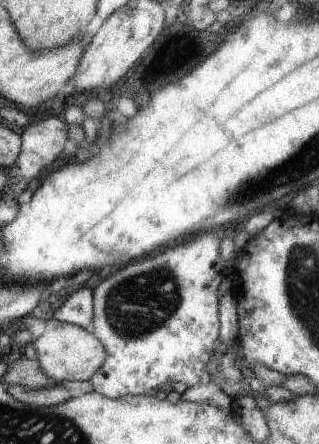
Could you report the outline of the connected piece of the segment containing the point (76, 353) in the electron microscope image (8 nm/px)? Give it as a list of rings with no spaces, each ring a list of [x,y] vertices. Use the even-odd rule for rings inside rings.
[[[54,318],[46,321],[43,334],[33,339],[33,347],[43,373],[58,383],[63,380],[89,381],[94,374],[102,370],[107,360],[107,348],[97,335],[86,331],[84,327]]]

